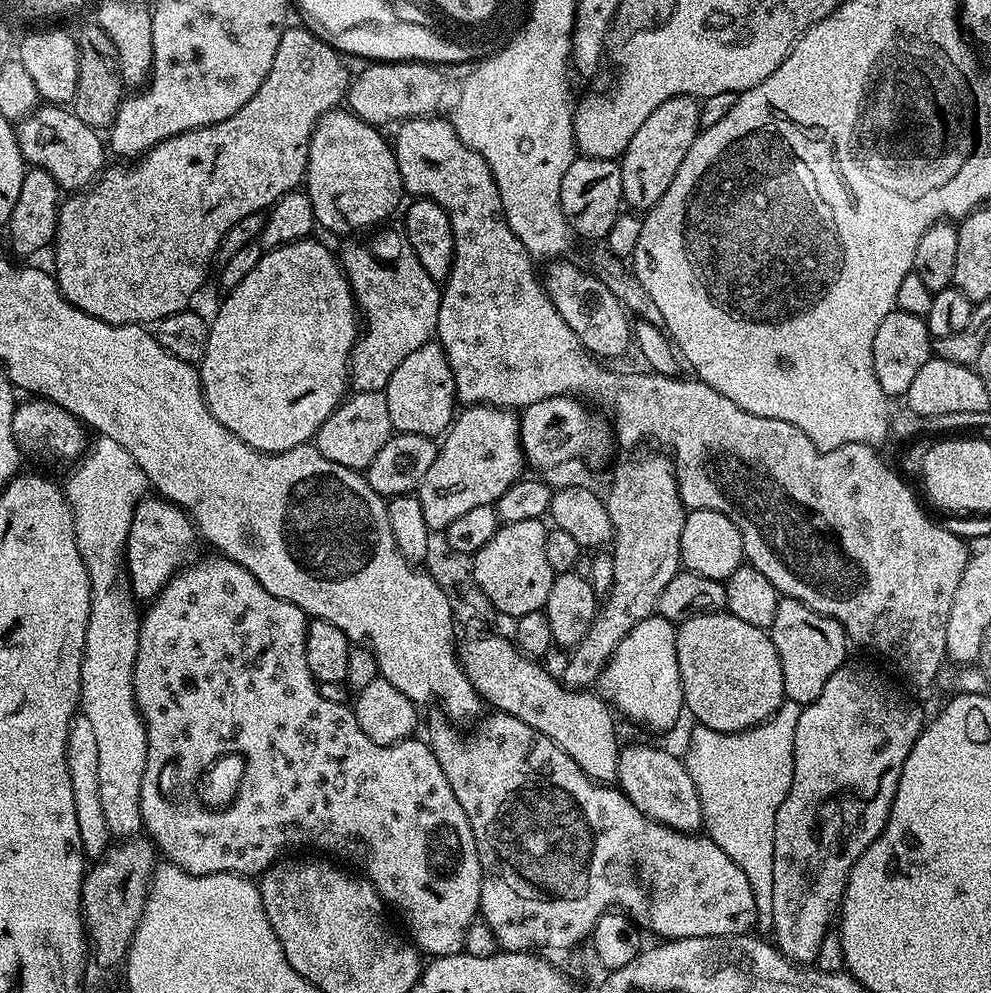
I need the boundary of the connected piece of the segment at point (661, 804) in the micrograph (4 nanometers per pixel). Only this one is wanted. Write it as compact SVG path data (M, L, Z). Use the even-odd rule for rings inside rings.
M625 743L616 759L615 783L628 795L630 802L642 810L642 814L659 824L685 834L695 833L701 827L702 806L698 802L698 790L679 755L676 757L652 744Z

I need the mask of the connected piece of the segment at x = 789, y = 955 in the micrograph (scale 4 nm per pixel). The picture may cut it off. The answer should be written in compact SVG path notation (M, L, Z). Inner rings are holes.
M852 662L845 663L843 668L834 670L834 674L830 674L830 678L826 678L826 686L822 686L822 694L818 694L818 698L814 698L814 702L803 705L800 709L800 717L798 718L798 730L794 730L794 778L790 782L790 794L786 794L786 802L782 802L782 806L778 806L778 818L774 818L774 898L772 899L772 914L770 917L770 923L772 923L772 936L776 948L782 953L788 960L793 960L798 965L808 966L815 961L818 954L818 946L822 946L825 936L829 935L830 928L828 926L833 925L834 917L837 915L840 907L841 900L844 899L844 891L848 885L848 879L850 878L850 870L854 866L854 862L858 862L858 858L862 858L862 854L870 846L870 842L874 842L874 838L878 838L882 834L882 830L886 826L888 821L888 815L890 814L890 806L894 802L894 794L898 790L898 778L902 778L902 766L906 762L906 758L910 758L910 750L914 746L914 742L918 742L920 737L920 731L924 728L926 723L926 715L912 700L907 700L890 681L884 676L879 676L872 668L855 668Z

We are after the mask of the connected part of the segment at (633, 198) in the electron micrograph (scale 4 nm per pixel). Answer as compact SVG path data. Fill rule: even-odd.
M679 96L662 102L662 106L658 106L658 110L654 110L654 114L650 114L642 126L638 126L634 138L630 138L623 156L618 160L624 203L629 209L653 208L658 198L666 194L670 182L674 182L674 174L678 174L678 166L682 166L682 158L686 158L686 150L690 150L700 131L700 104L690 96Z

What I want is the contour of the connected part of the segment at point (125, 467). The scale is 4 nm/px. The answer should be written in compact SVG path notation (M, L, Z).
M101 435L91 441L90 451L71 472L72 477L66 483L66 495L74 518L78 554L82 554L82 562L86 562L86 574L90 578L90 618L86 626L86 646L82 658L79 711L90 718L98 738L98 791L102 797L102 811L106 813L106 826L113 837L124 838L133 831L131 820L140 815L140 791L148 757L148 735L140 711L136 709L132 689L141 619L138 612L136 616L137 603L122 579L122 557L134 510L145 499L147 492L144 491L149 491L150 485L146 474L142 474L142 466L138 466L138 462L134 462L134 458L130 458L130 454L126 454L126 450L114 442L114 438Z

